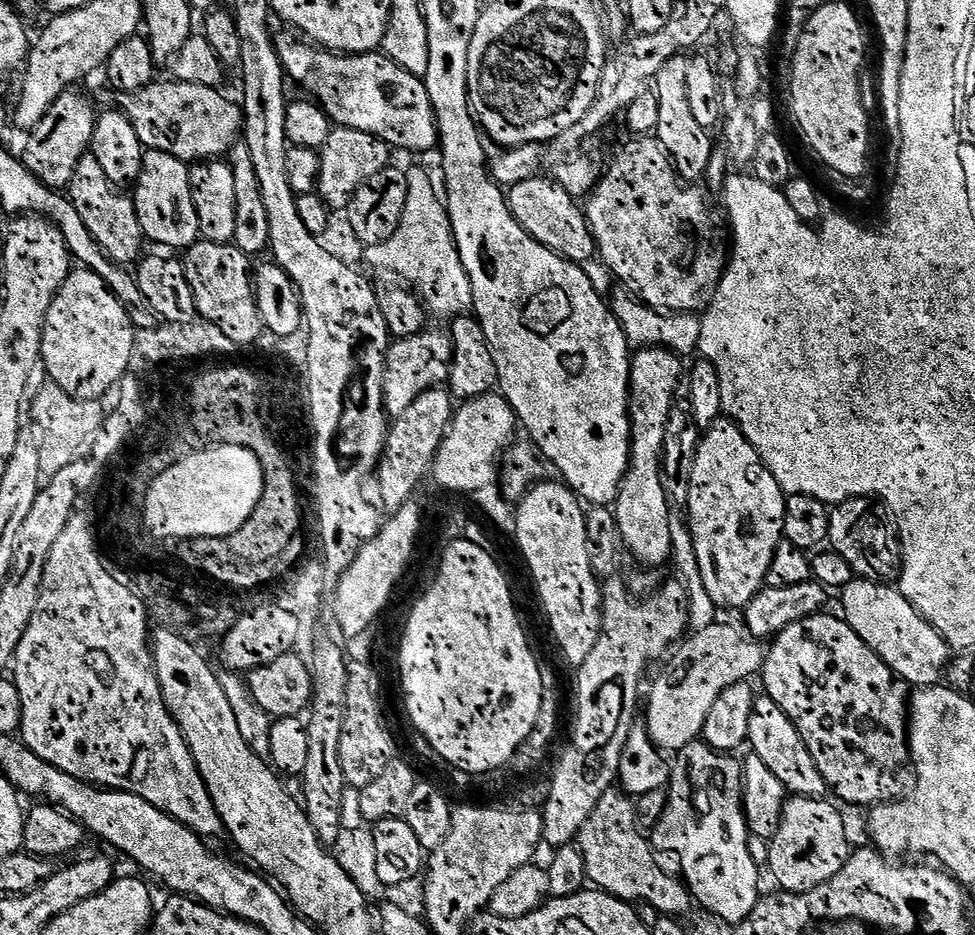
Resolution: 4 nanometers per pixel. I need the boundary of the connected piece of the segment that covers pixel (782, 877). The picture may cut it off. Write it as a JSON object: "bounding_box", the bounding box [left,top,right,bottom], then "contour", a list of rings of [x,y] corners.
{"bounding_box":[772,795,850,894],"contour":[[[793,795],[785,805],[785,811],[780,824],[780,830],[774,837],[776,844],[776,857],[772,860],[772,872],[776,880],[788,894],[813,892],[823,884],[843,872],[850,859],[848,852],[848,828],[844,825],[844,816],[831,804],[831,799],[817,798],[815,796]]]}

